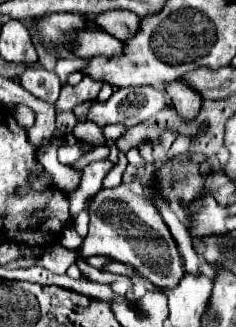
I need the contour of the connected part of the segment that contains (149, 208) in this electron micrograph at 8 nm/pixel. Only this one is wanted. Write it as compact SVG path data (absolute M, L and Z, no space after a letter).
M127 184L111 190L101 188L93 196L89 202L89 234L81 252L83 256L107 256L129 264L139 276L161 288L177 286L185 270L177 244L157 208L143 194L135 194Z

